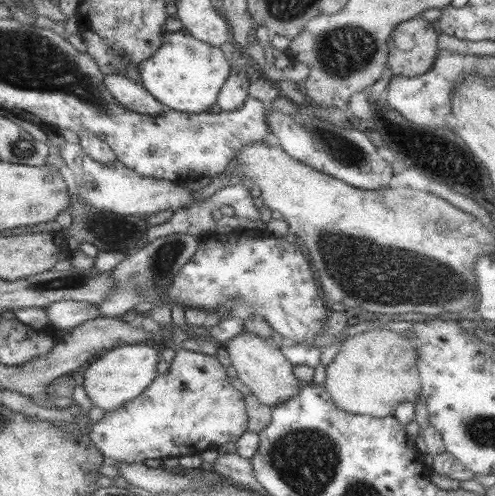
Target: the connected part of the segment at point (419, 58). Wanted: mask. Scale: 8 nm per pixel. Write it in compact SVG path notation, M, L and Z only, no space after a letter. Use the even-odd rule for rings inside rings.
M415 17L396 26L388 44L388 62L394 75L415 77L424 74L439 52L435 23Z

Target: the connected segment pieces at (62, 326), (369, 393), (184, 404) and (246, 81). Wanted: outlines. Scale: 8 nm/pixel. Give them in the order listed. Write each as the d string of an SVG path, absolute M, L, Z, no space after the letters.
M58 301L48 309L49 327L55 332L67 333L88 320L101 316L101 310L86 301Z
M391 329L349 335L340 344L336 357L326 367L324 388L338 408L372 418L393 416L402 401L415 404L421 396L416 345L409 335Z
M182 348L175 352L174 360L166 373L160 373L149 388L133 401L128 401L118 410L105 412L100 421L90 423L87 435L109 463L122 464L142 464L148 459L200 455L206 450L224 446L227 442L236 442L249 430L249 418L245 395L240 393L231 381L217 355Z
M229 41L221 50L231 66L230 76L218 93L218 106L222 111L236 111L249 97L248 87L252 82L264 77L258 63L240 45Z

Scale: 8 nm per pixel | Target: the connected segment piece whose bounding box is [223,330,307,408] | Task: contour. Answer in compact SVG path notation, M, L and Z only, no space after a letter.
M242 330L223 344L227 350L231 365L241 380L257 399L270 408L294 398L300 391L305 381L298 380L293 373L294 365L284 356L281 349L274 343L266 341L255 334Z

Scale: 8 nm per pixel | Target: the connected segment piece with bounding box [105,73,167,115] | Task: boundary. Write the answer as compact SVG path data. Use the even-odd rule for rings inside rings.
M123 74L105 75L105 85L117 98L117 102L129 110L140 114L162 115L166 106L160 104L143 84L137 84L134 80Z

